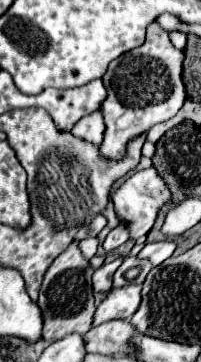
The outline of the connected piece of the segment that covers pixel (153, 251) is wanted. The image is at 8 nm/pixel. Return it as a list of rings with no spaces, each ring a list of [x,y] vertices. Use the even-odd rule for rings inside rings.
[[[174,241],[148,243],[148,245],[138,253],[138,257],[152,261],[152,265],[160,265],[160,263],[164,263],[168,257],[172,257],[174,249],[176,249],[176,243],[174,243]]]

